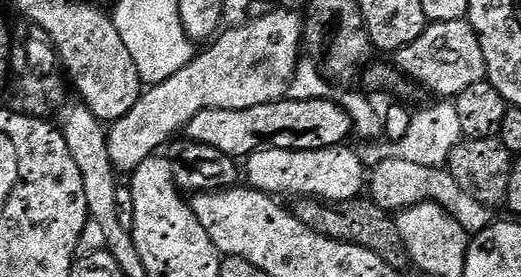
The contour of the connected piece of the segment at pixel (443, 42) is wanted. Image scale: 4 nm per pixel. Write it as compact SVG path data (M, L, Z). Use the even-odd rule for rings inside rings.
M467 20L428 23L421 38L417 38L417 42L409 42L409 46L400 48L394 53L393 60L408 81L416 85L424 84L429 91L436 92L439 98L457 97L461 90L469 90L469 86L481 82L487 74L487 63L481 50L479 36L471 29Z

